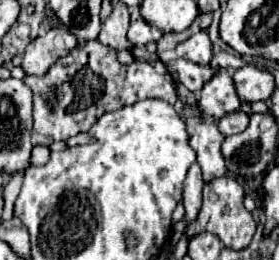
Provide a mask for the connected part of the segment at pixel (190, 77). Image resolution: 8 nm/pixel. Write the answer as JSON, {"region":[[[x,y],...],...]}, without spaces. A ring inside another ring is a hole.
{"region":[[[177,58],[167,62],[167,70],[169,74],[175,74],[177,80],[187,88],[187,90],[201,90],[203,84],[213,76],[213,70],[209,66],[199,66],[193,64],[185,58]]]}

